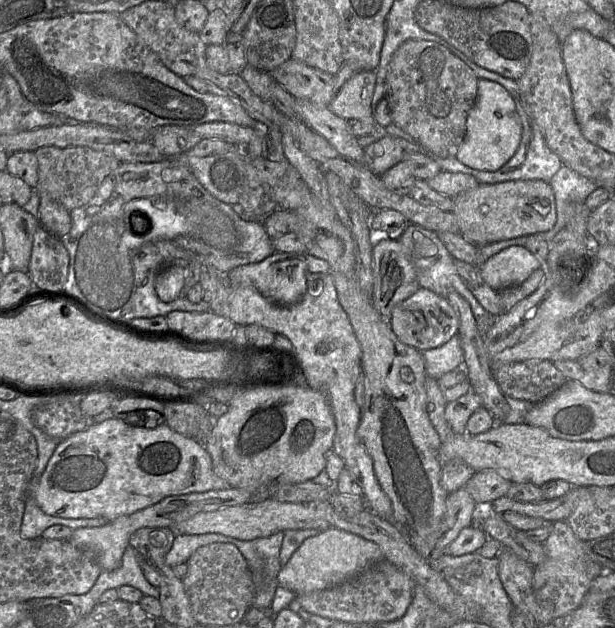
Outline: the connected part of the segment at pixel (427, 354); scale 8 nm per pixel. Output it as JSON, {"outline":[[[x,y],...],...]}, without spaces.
{"outline":[[[458,335],[441,347],[421,352],[428,377],[439,379],[444,374],[463,366],[464,356]]]}

